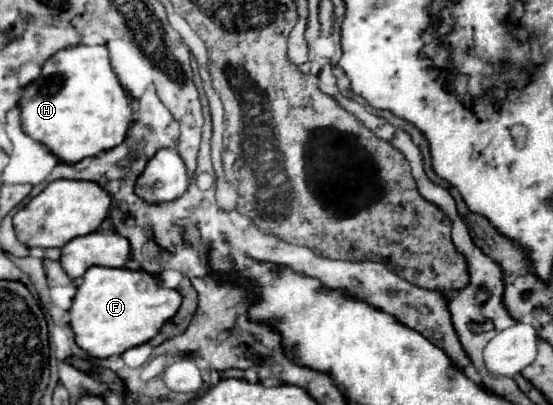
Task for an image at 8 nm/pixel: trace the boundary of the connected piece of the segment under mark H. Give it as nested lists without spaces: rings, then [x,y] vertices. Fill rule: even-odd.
[[[77,45],[57,51],[45,61],[41,77],[23,87],[19,99],[21,129],[41,145],[45,145],[61,163],[77,163],[83,157],[95,157],[101,151],[117,147],[131,127],[131,95],[119,85],[119,79],[109,63],[109,51],[105,45]]]

